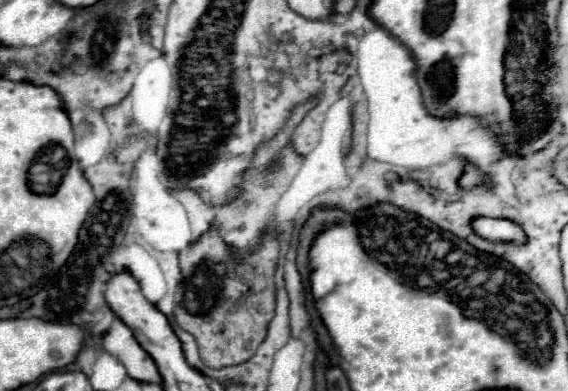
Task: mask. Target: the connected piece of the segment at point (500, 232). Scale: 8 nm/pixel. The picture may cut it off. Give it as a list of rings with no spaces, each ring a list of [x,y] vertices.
[[[476,218],[472,228],[478,236],[486,240],[504,240],[504,242],[524,242],[526,236],[522,228],[510,220],[494,220],[494,218]]]

